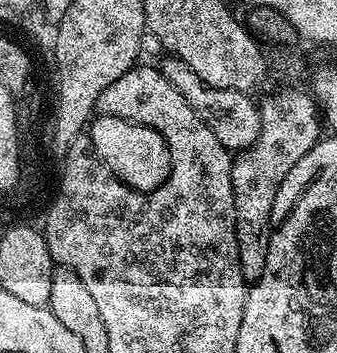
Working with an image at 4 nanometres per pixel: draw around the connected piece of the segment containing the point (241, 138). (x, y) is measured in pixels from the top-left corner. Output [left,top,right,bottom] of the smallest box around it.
[160,58,260,150]

